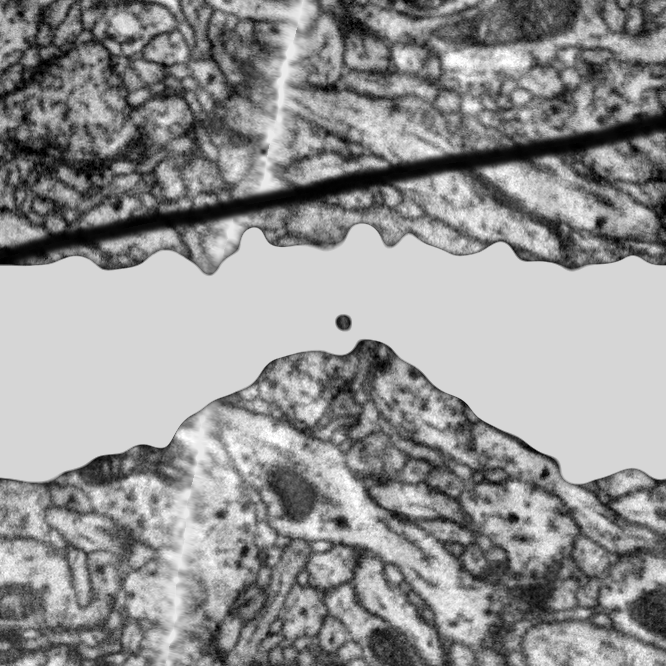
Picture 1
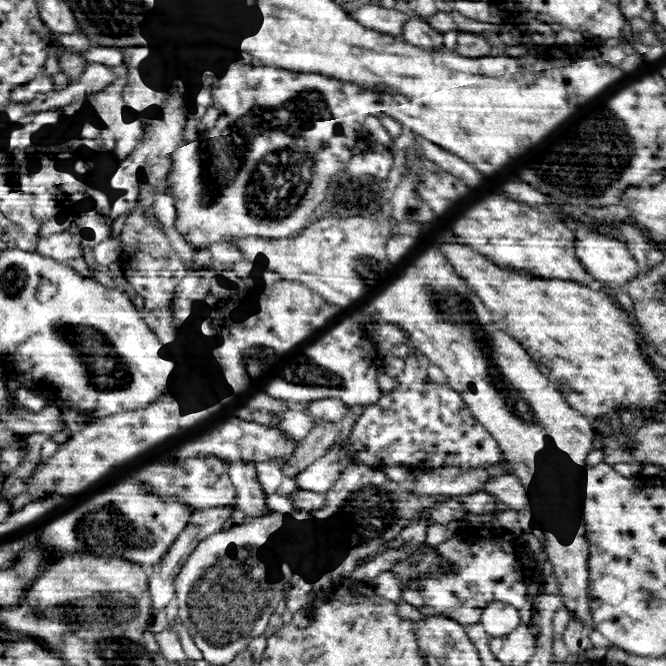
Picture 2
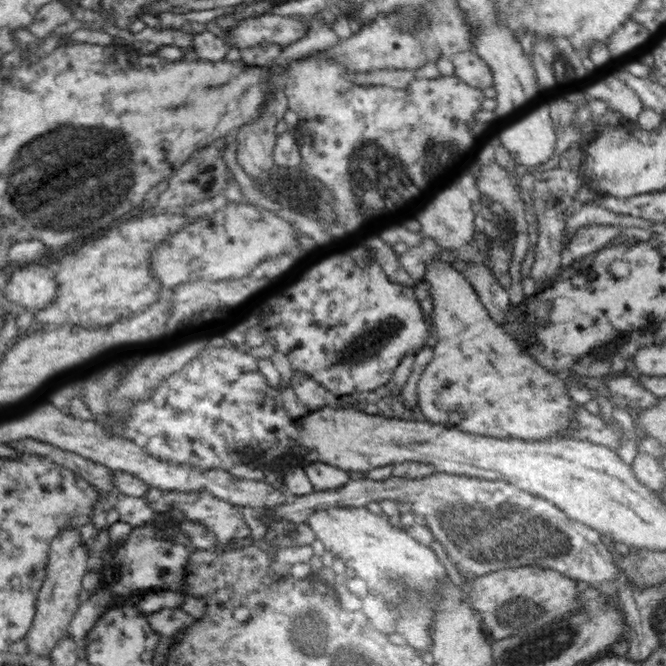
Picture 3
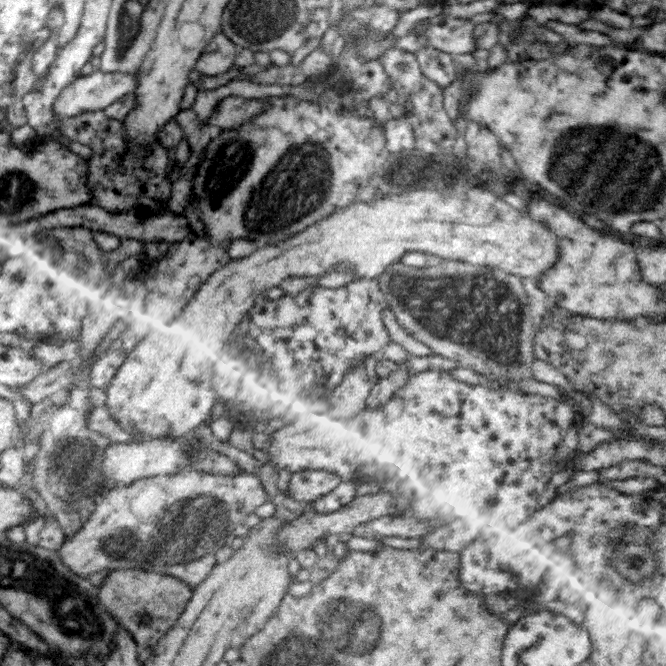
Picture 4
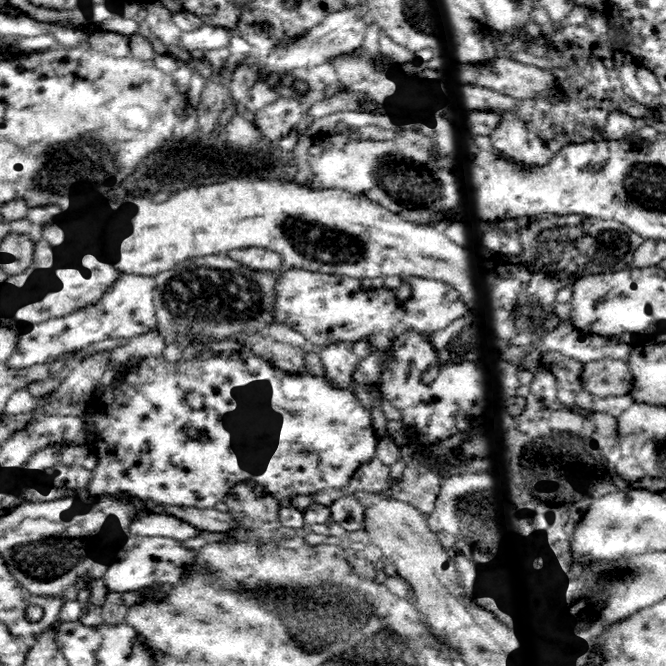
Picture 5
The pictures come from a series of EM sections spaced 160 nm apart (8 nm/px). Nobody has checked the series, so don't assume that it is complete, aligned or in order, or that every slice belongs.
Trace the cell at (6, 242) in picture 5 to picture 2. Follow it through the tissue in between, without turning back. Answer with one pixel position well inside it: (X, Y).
(609, 262)

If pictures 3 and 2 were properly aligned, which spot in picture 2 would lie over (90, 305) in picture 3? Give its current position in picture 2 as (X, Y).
(558, 268)

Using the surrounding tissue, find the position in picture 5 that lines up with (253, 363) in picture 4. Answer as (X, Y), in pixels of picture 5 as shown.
(449, 349)

